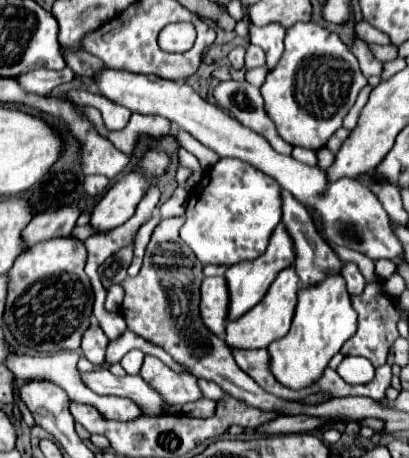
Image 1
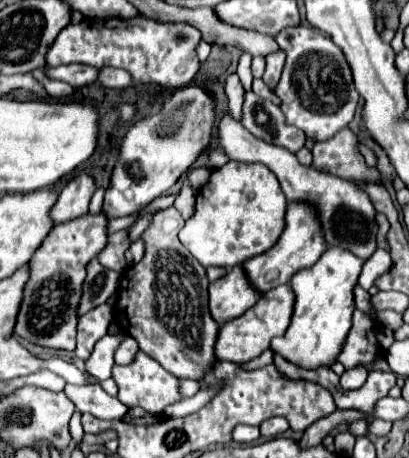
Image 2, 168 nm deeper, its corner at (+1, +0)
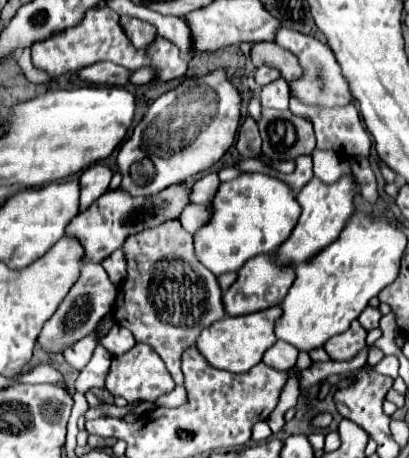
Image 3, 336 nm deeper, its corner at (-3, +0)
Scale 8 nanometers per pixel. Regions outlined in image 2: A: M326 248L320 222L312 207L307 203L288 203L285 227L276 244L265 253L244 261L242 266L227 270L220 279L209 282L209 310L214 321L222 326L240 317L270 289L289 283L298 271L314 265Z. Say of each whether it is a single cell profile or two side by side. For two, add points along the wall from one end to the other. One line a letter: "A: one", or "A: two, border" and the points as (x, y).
A: two, border (241, 266), (249, 284), (261, 295)

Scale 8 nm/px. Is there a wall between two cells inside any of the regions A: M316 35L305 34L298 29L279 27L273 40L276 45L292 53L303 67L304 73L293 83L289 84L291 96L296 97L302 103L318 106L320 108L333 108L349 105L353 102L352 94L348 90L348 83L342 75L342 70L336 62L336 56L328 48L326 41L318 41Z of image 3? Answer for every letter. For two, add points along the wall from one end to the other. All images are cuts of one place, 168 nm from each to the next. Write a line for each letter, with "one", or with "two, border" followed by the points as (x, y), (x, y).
A: one

